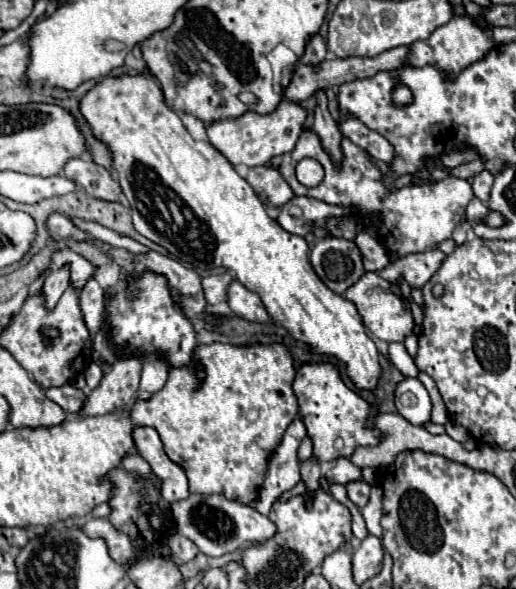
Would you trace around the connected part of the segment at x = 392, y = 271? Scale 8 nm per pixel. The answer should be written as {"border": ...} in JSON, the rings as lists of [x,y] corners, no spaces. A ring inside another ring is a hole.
{"border":[[[434,247],[422,253],[398,257],[396,261],[388,263],[388,267],[384,267],[378,275],[382,279],[388,279],[394,285],[398,285],[400,281],[406,281],[410,287],[422,289],[424,283],[440,269],[444,259],[446,255],[438,247]]]}

